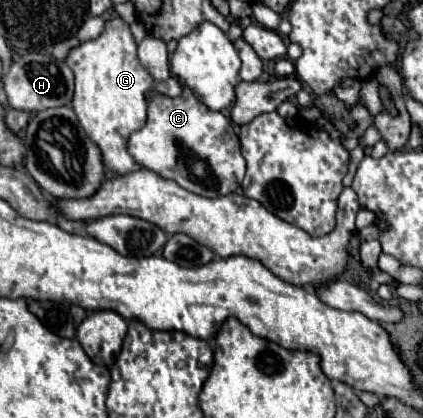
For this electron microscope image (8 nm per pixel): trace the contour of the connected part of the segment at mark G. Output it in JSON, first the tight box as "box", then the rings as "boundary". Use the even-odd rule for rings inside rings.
{"box":[66,16,182,176],"boundary":[[[116,16],[106,22],[102,36],[80,44],[66,58],[66,64],[72,68],[76,78],[76,92],[72,106],[78,116],[78,122],[84,128],[86,136],[102,150],[104,166],[120,176],[142,168],[128,154],[128,138],[132,132],[140,130],[146,124],[146,110],[148,110],[146,92],[154,90],[170,98],[182,94],[182,88],[174,76],[170,76],[164,82],[154,80],[150,72],[140,64],[136,48],[138,44],[130,32],[130,26]]]}

